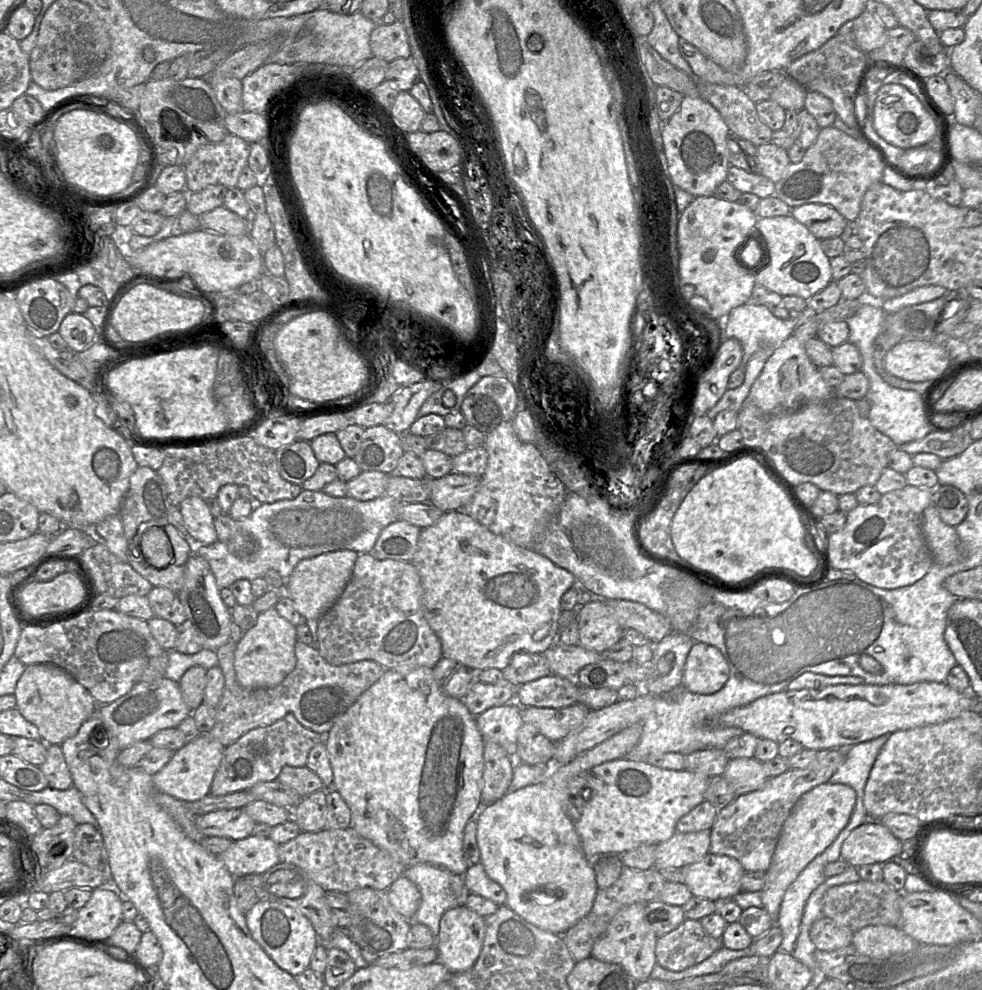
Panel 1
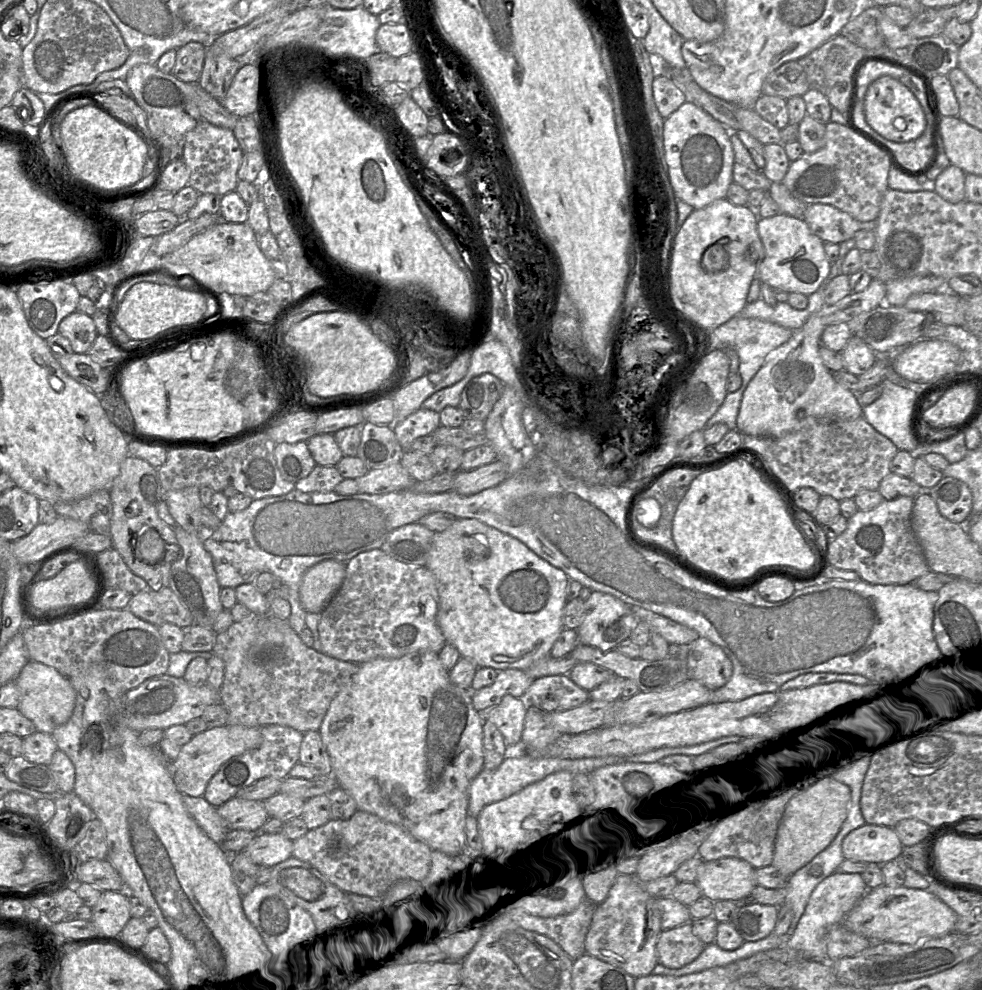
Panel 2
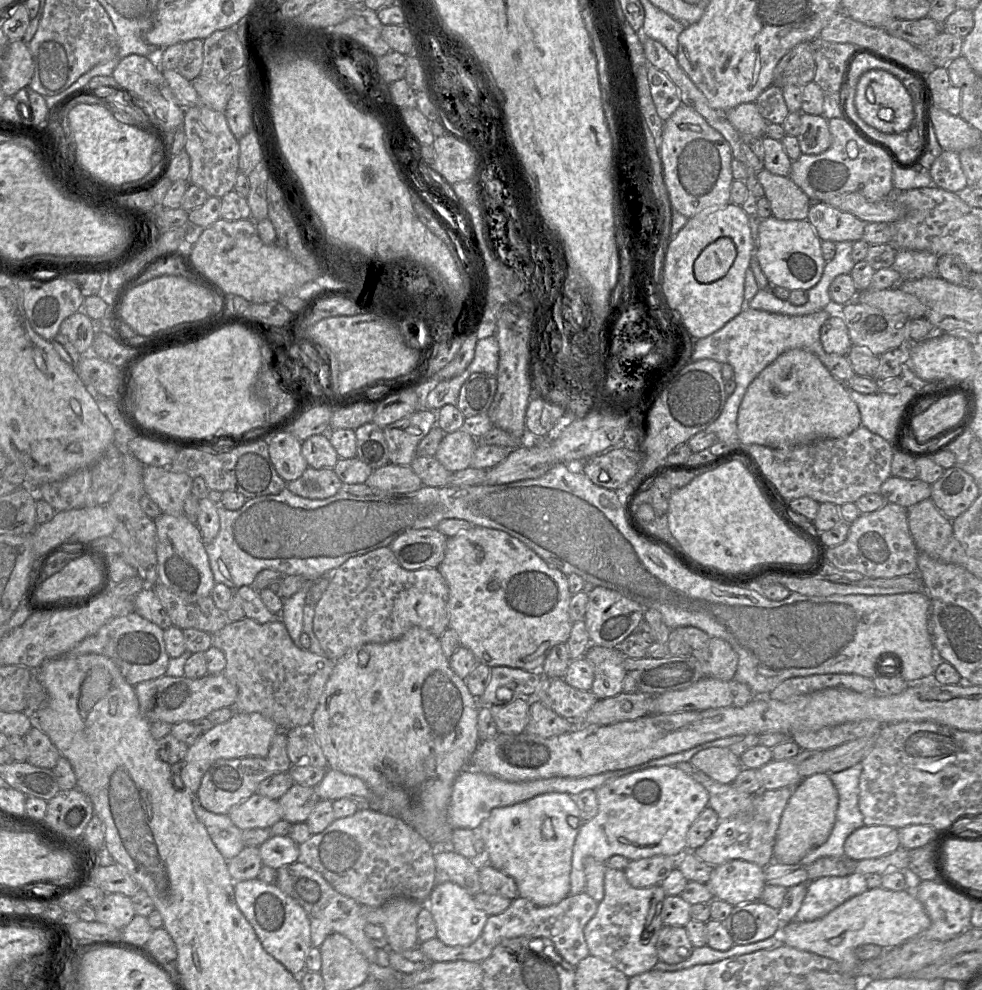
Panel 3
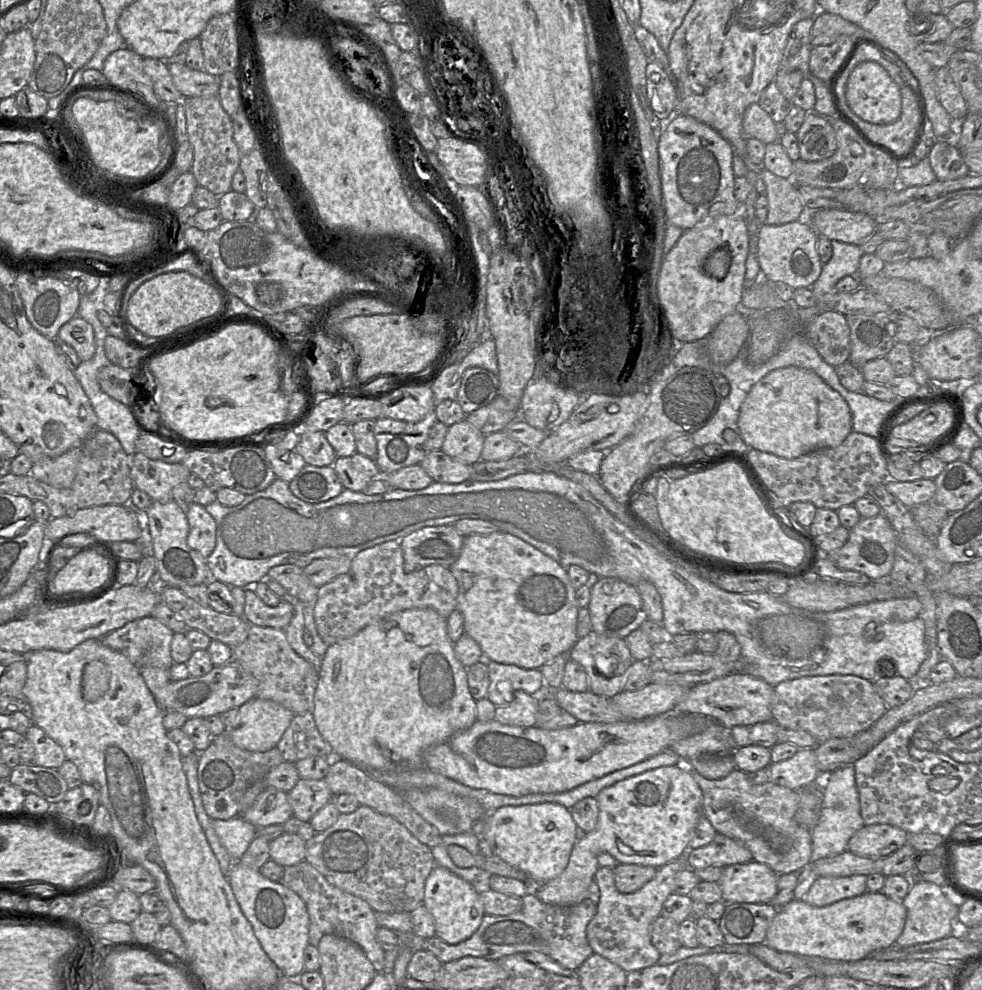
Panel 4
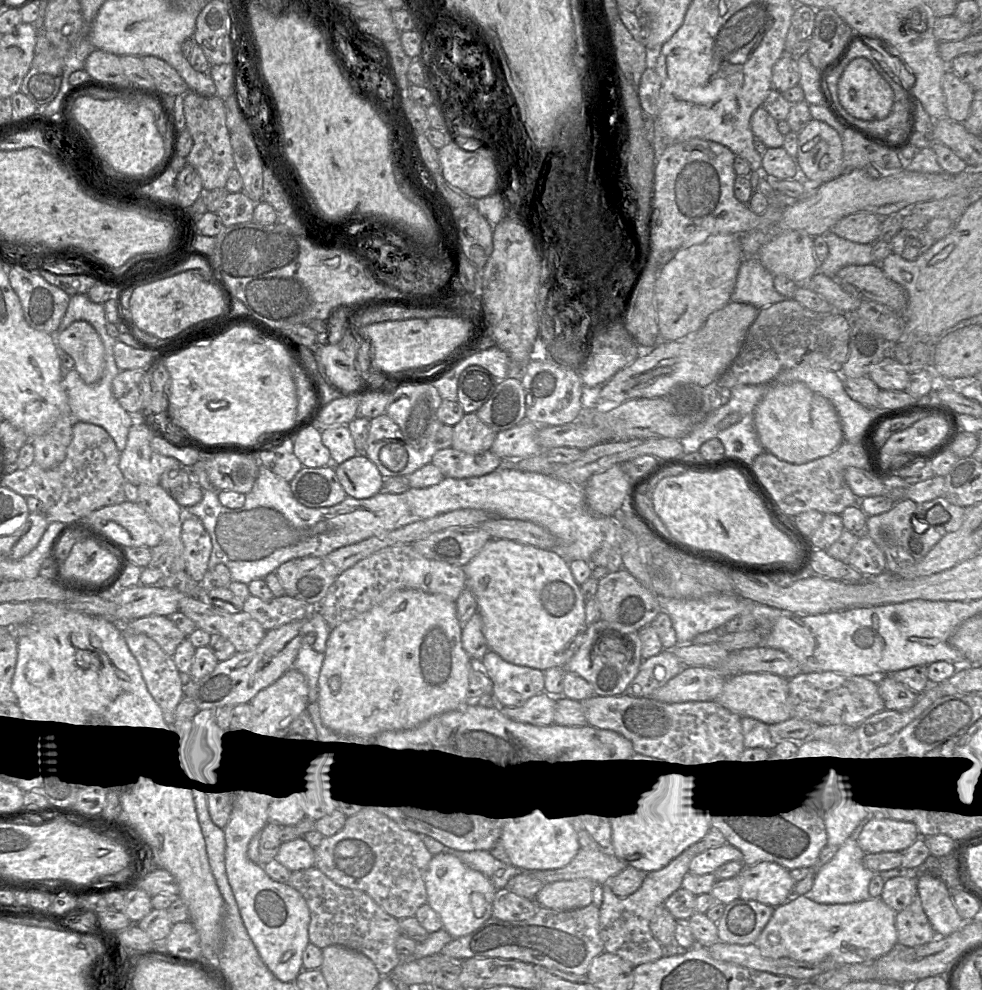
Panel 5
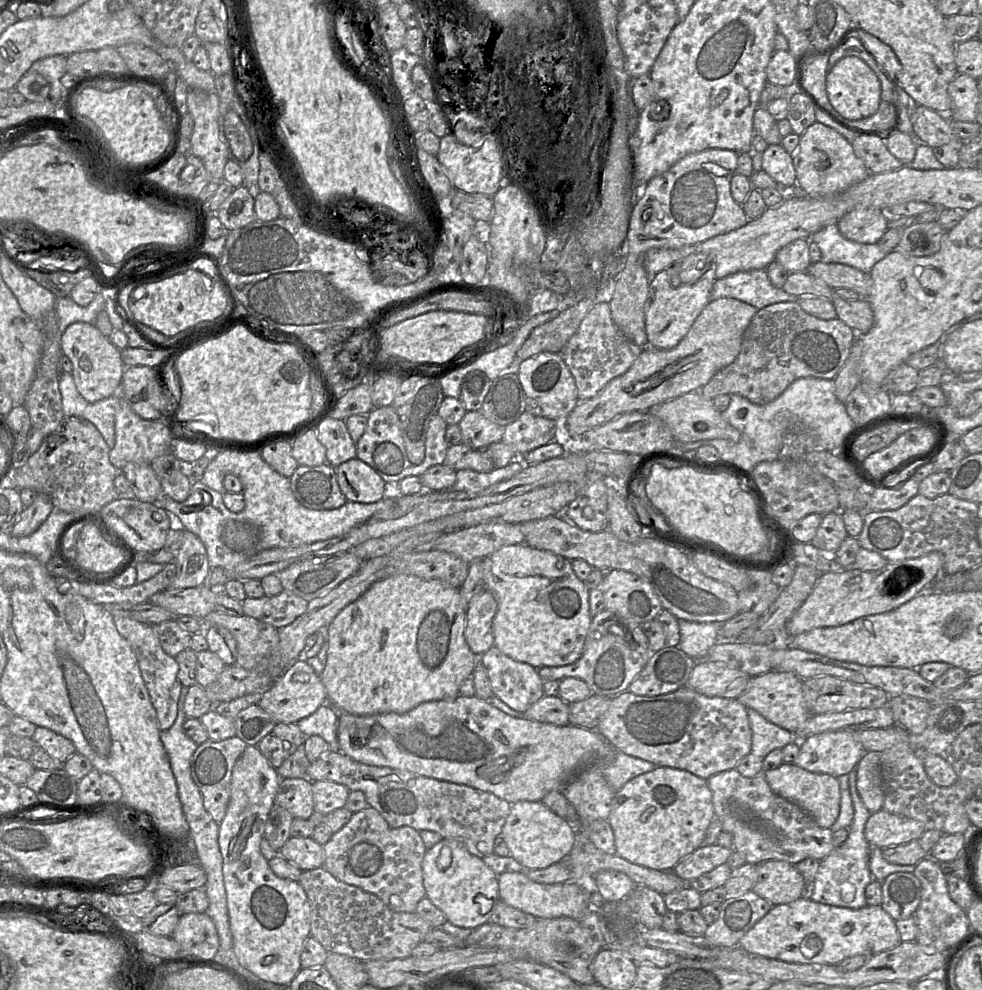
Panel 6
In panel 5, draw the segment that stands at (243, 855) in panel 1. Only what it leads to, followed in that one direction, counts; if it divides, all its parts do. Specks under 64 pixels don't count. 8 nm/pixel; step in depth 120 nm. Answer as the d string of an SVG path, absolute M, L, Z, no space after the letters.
M303 836L296 839L284 841L275 858L290 872L305 870L314 867L314 848Z

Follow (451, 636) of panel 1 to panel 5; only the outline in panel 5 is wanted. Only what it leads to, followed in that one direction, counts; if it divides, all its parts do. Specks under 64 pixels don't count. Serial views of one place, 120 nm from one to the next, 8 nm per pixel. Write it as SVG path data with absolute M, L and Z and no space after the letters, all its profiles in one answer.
M490 539L463 570L468 588L477 603L482 619L482 633L490 651L504 661L546 671L564 667L577 652L588 628L585 621L586 601L574 580L569 562L552 550L543 550L506 539Z

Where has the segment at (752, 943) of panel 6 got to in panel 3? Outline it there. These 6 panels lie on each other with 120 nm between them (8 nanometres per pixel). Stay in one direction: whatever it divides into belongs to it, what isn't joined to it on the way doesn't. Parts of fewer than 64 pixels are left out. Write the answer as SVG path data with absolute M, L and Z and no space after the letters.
M882 887L868 889L857 895L826 916L806 922L793 920L779 930L779 944L818 954L840 963L842 973L852 974L860 960L855 949L864 944L875 944L892 949L916 937L929 928L930 918L913 891L890 891Z

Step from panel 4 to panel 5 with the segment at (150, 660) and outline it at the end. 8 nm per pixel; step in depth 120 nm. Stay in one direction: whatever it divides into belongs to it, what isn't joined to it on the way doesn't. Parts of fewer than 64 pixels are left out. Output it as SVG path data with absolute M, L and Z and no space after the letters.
M167 616L143 617L120 626L125 632L147 635L170 657L173 657L178 645L186 639L185 634Z

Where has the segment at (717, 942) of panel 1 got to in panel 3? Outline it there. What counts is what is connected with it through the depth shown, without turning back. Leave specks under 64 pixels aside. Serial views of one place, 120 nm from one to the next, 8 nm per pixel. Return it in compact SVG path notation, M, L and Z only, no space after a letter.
M663 925L656 943L658 959L667 964L676 964L689 958L694 946L685 927Z

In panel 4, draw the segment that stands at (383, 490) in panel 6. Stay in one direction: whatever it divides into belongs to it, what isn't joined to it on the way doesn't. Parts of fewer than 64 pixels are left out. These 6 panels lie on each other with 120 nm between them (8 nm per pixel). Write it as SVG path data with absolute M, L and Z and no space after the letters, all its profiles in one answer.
M358 452L348 457L337 457L332 466L344 489L353 492L362 492L373 479L381 475L375 460Z

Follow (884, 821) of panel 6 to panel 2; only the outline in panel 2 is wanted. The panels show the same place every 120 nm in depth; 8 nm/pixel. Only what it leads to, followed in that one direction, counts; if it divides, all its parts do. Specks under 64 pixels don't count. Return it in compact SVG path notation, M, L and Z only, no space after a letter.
M865 823L849 832L842 842L844 858L854 862L889 862L902 851L903 845L894 828L884 825Z

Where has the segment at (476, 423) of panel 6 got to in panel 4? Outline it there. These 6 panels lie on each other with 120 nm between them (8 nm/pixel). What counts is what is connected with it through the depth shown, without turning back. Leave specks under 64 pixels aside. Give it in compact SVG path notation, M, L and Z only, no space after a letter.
M467 419L448 427L441 450L461 463L474 465L481 460L485 435Z

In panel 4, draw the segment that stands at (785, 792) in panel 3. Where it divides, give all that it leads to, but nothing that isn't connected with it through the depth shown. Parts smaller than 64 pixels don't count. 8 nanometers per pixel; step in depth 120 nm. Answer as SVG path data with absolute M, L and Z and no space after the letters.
M718 833L708 845L688 849L685 855L686 866L693 871L710 866L724 868L750 861L753 861L752 853L744 844Z

